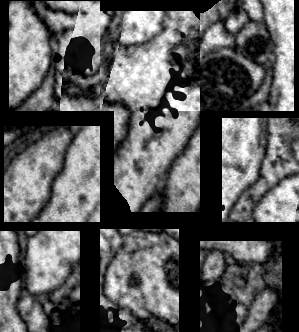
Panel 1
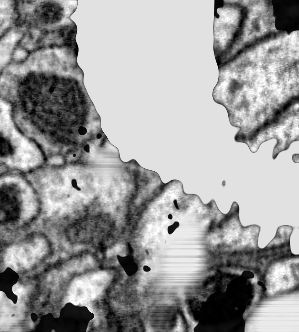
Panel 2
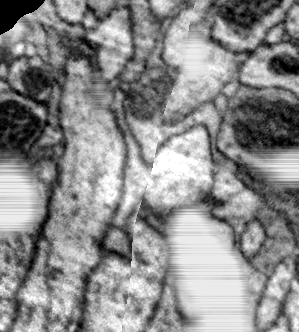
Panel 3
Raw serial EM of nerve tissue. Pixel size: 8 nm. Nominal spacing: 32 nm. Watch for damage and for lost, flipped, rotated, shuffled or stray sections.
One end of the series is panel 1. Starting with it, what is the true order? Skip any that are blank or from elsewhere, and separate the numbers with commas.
1, 3, 2

